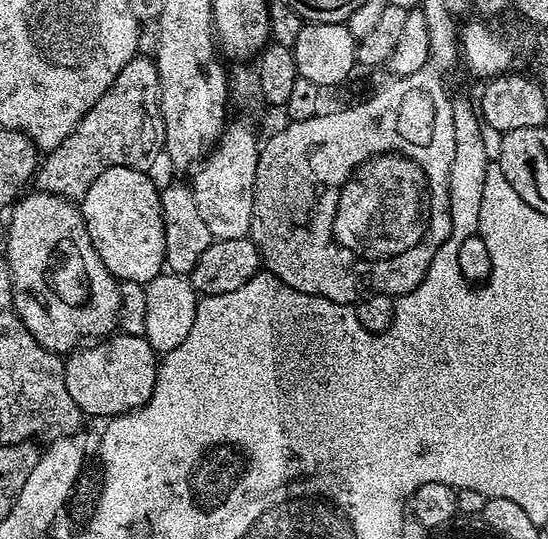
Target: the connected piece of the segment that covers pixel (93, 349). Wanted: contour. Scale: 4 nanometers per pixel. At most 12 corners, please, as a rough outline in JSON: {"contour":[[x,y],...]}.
{"contour":[[119,331],[66,358],[80,414],[141,408],[160,358],[146,337]]}

